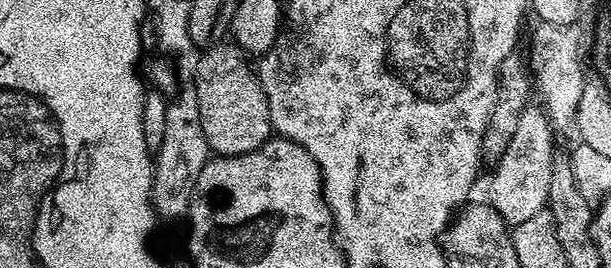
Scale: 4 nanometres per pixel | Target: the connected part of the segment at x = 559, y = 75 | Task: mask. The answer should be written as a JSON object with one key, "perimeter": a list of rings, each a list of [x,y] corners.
{"perimeter":[[[538,21],[535,24],[534,34],[530,37],[530,55],[528,54],[528,68],[532,74],[532,85],[536,90],[536,97],[546,104],[546,113],[537,113],[534,107],[527,108],[520,115],[520,123],[513,132],[512,139],[507,143],[501,157],[497,158],[494,174],[490,177],[490,197],[488,204],[506,220],[507,226],[513,227],[524,223],[524,219],[530,219],[540,210],[547,208],[548,183],[552,183],[552,163],[556,156],[554,150],[554,129],[550,126],[550,117],[556,124],[562,125],[565,121],[575,120],[580,95],[584,91],[588,80],[588,74],[582,70],[582,64],[588,61],[588,49],[582,46],[582,33],[577,24],[561,25],[560,23],[548,23]]]}

